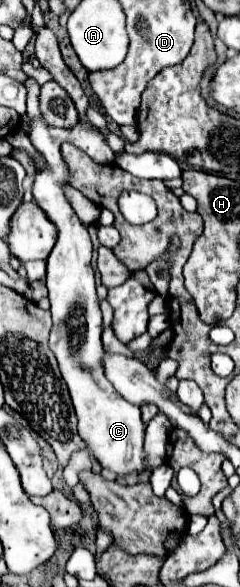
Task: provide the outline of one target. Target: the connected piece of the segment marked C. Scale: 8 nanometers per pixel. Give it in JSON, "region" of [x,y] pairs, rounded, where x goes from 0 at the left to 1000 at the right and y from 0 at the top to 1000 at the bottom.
{"region":[[[133,131],[100,145],[117,148],[117,199],[133,199],[125,240],[175,261],[196,279],[188,288],[154,291],[146,298],[133,317],[138,342],[192,359],[192,366],[242,387],[242,411],[200,438],[200,468],[192,468],[200,509],[217,516],[208,533],[225,547],[225,557],[208,564],[208,595],[233,605],[258,646],[283,656],[325,710],[325,738],[350,748],[375,775],[400,779],[425,796],[475,802],[483,809],[525,809],[550,802],[583,806],[608,796],[592,765],[600,721],[583,714],[583,693],[533,687],[433,639],[425,625],[433,591],[417,578],[425,537],[400,506],[392,458],[375,451],[383,411],[358,387],[333,380],[333,373],[317,370],[267,332],[258,315],[283,312],[283,288],[250,267],[250,247],[271,240],[292,242],[417,279],[471,276],[475,261],[442,242],[438,225],[400,220],[367,206],[325,206],[317,216],[300,220],[233,220],[192,213],[183,203],[167,203],[158,186],[167,145]]]}

